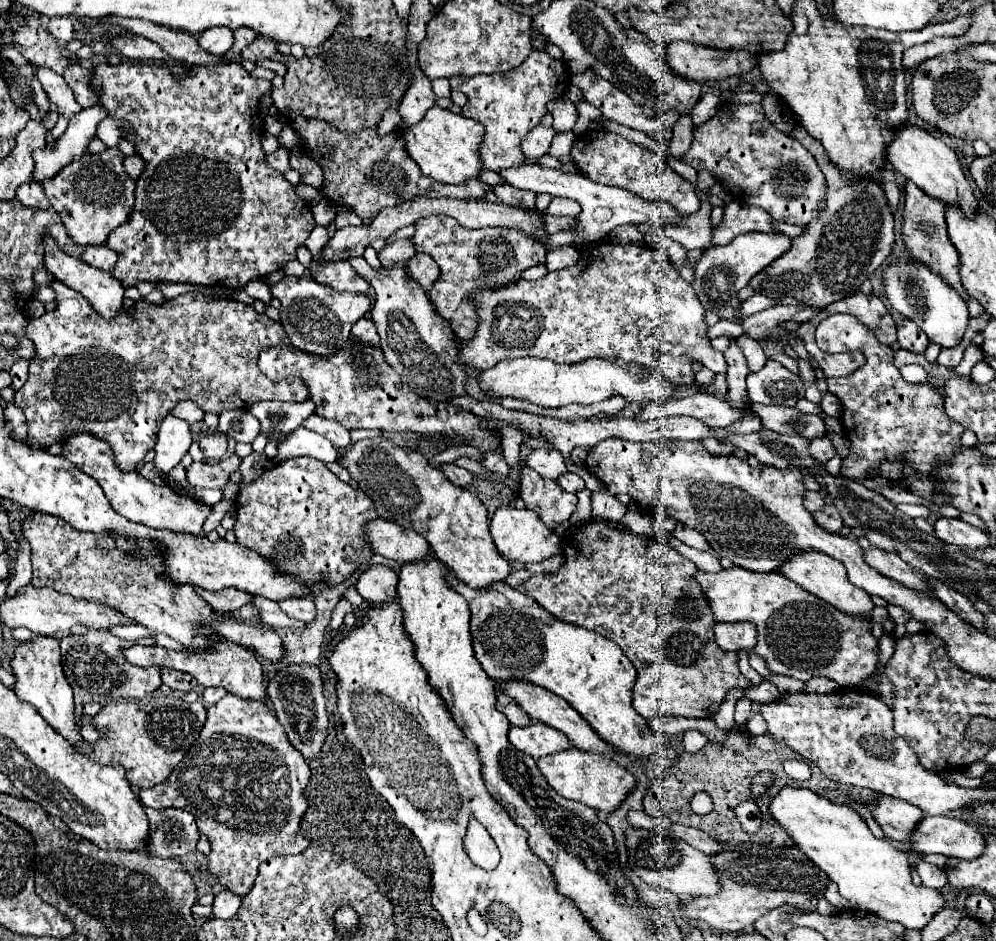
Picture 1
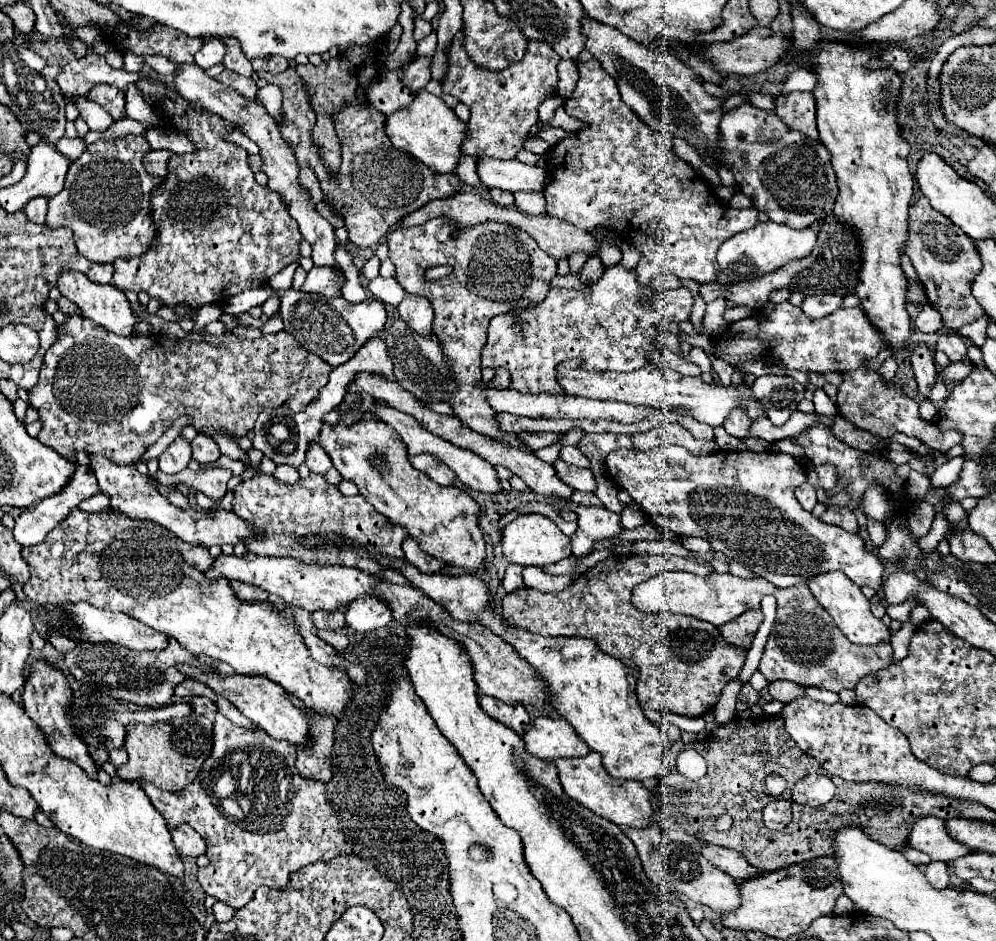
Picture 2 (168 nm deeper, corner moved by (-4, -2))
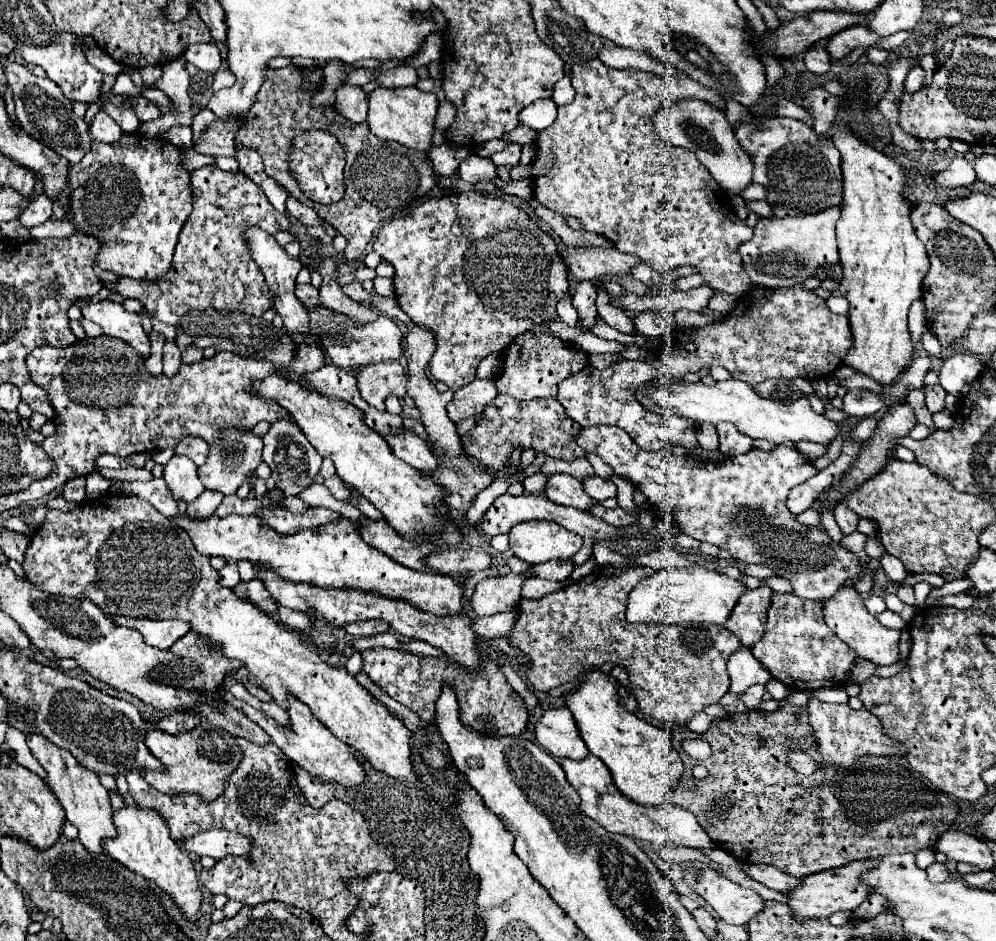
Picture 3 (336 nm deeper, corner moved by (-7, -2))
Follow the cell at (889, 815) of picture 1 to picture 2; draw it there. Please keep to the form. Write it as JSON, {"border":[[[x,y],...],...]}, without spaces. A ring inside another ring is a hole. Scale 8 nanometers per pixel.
{"border":[[[924,817],[916,821],[912,833],[908,837],[908,845],[930,855],[932,861],[954,861],[968,853],[970,847],[958,843],[946,829],[946,823],[938,817]]]}

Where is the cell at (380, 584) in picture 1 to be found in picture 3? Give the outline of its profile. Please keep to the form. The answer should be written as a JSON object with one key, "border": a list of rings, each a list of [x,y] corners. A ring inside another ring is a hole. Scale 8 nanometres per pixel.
{"border":[[[367,619],[367,621],[353,623],[353,625],[345,625],[345,631],[353,637],[371,637],[371,635],[389,631],[389,627],[381,619]]]}

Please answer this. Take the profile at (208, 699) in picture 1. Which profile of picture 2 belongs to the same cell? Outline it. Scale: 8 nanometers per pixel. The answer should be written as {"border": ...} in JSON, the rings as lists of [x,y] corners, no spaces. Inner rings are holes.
{"border":[[[192,699],[190,701],[190,709],[196,713],[196,715],[216,715],[216,707],[212,707],[212,703],[208,703],[208,699]]]}

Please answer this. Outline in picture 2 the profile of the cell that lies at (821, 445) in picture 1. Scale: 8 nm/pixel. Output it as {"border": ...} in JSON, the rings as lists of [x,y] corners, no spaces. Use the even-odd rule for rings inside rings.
{"border":[[[816,467],[816,473],[818,473],[818,487],[820,489],[824,489],[824,491],[834,489],[836,475],[832,475],[832,469],[828,469],[828,467]]]}

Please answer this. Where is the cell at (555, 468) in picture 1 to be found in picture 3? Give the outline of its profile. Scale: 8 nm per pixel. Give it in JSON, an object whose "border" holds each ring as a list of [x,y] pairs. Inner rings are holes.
{"border":[[[591,475],[583,479],[583,489],[587,491],[587,495],[591,495],[591,499],[595,501],[605,501],[609,497],[615,497],[617,487],[611,479],[601,479],[599,475]]]}

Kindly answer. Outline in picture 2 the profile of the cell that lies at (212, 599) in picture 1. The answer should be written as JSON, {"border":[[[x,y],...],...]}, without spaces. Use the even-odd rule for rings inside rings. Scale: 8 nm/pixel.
{"border":[[[230,583],[230,585],[242,601],[266,601],[268,599],[266,591],[260,591],[258,587],[252,587],[248,583]]]}

